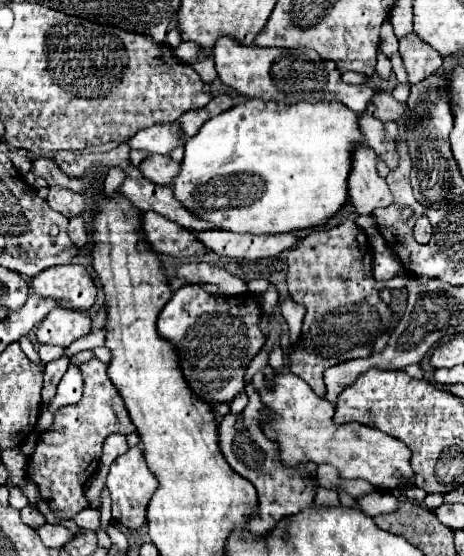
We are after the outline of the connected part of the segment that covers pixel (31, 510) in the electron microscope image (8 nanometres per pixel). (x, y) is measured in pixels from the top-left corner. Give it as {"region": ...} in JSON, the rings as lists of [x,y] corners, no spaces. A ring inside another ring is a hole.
{"region":[[[28,504],[26,508],[20,510],[20,518],[22,518],[30,528],[38,528],[38,526],[42,526],[42,524],[46,522],[44,516],[40,514],[40,510],[38,510],[36,506],[32,506],[32,504]]]}

